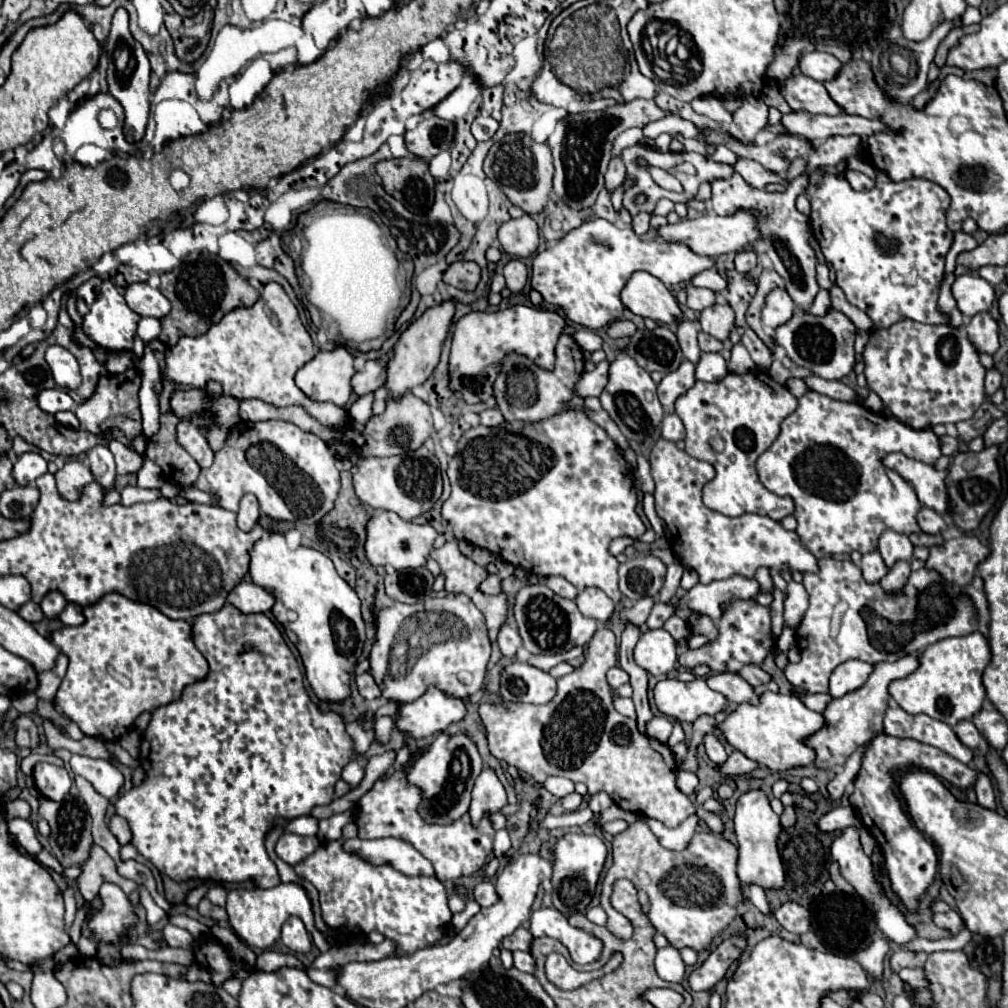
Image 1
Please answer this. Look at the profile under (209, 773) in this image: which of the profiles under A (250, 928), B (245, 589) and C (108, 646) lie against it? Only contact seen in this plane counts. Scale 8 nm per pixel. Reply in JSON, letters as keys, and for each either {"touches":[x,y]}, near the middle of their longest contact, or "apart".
{"A":{"touches":[266,888]},"B":{"touches":[242,611]},"C":{"touches":[193,682]}}

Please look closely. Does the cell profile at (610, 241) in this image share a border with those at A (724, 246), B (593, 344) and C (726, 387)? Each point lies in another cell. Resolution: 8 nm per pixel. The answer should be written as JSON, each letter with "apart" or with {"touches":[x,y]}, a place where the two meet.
{"A":{"touches":[686,244]},"B":{"touches":[589,328]},"C":"apart"}

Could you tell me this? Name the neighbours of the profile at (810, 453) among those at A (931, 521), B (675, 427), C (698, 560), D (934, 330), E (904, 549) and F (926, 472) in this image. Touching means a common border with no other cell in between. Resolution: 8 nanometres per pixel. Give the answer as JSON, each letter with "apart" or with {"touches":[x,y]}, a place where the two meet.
{"A":{"touches":[917,520]},"B":"apart","C":{"touches":[805,546]},"D":{"touches":[905,423]},"E":{"touches":[891,531]},"F":{"touches":[901,475]}}

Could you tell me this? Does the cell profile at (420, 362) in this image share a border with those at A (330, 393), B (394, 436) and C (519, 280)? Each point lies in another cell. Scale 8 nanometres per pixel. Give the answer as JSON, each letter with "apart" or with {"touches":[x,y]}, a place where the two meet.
{"A":"apart","B":{"touches":[401,397]},"C":"apart"}

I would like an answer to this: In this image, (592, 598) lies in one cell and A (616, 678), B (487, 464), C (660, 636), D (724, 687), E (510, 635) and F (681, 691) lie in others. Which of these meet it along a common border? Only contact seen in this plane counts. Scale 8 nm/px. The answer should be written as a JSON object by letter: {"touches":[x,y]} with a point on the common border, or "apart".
{"A":"apart","B":{"touches":[601,591]},"C":"apart","D":"apart","E":"apart","F":"apart"}

